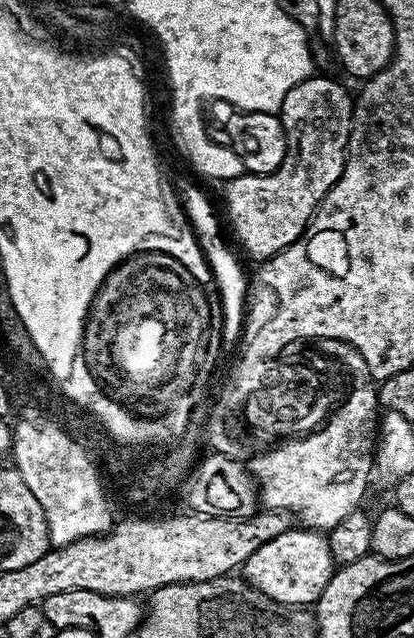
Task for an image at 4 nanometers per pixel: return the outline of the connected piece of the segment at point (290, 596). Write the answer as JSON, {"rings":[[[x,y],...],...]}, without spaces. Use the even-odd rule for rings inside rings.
{"rings":[[[293,528],[268,540],[252,553],[244,565],[244,577],[264,596],[285,606],[313,607],[336,569],[325,533],[309,528]]]}

